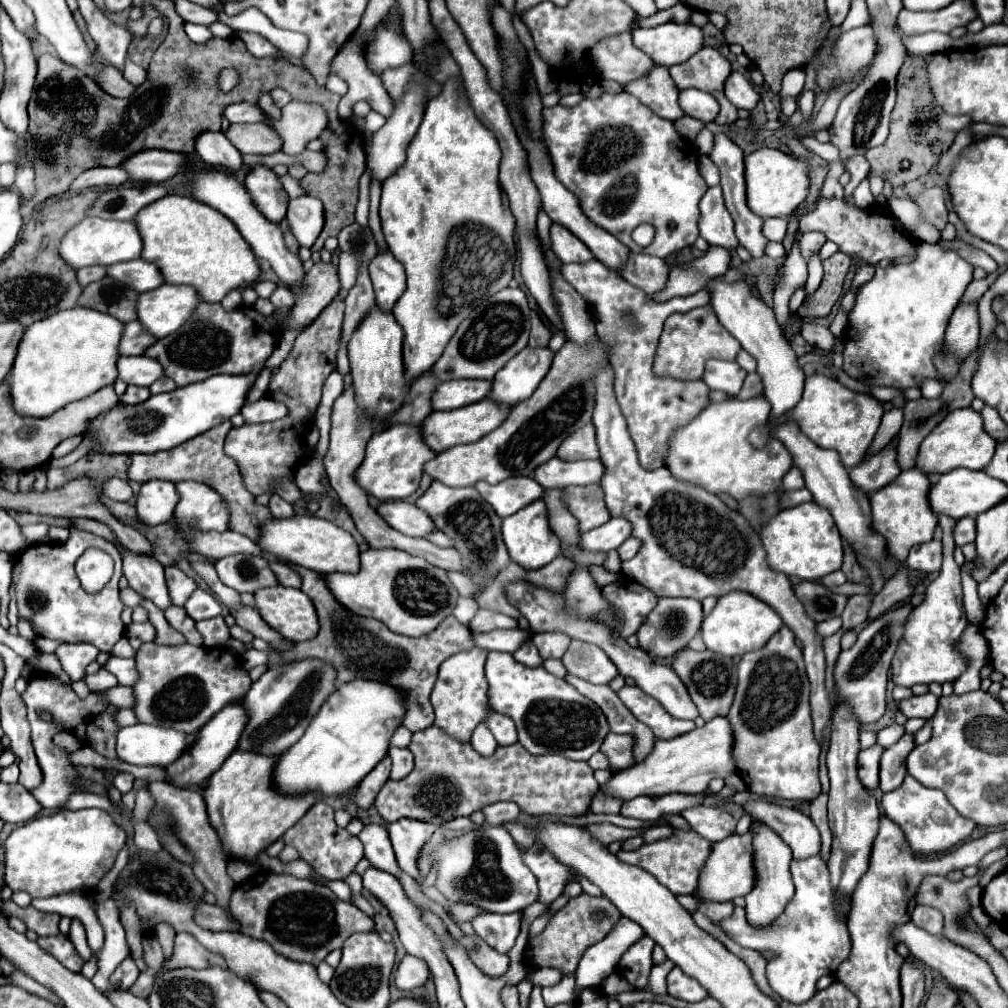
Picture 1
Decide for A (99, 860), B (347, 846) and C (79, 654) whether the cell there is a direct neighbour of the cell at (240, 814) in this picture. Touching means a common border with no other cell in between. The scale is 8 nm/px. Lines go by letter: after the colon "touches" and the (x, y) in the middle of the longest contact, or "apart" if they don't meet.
A: apart
B: touches (300, 818)
C: apart

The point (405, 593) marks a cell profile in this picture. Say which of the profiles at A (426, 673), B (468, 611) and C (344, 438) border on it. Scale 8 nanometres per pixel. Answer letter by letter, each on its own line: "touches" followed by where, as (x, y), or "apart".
A: touches (377, 619)
B: touches (455, 605)
C: touches (412, 555)

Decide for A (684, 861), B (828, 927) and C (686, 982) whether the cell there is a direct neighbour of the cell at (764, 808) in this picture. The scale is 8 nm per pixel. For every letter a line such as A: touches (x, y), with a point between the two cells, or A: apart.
A: apart
B: touches (806, 858)
C: apart

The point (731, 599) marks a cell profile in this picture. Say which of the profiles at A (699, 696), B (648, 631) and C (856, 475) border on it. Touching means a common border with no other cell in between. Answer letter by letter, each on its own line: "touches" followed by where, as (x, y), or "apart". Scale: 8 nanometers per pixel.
A: touches (719, 653)
B: touches (701, 624)
C: apart

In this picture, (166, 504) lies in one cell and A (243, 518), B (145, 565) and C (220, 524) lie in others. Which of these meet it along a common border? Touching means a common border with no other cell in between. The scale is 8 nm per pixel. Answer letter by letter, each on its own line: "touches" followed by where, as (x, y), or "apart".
A: touches (160, 479)
B: apart
C: touches (178, 501)

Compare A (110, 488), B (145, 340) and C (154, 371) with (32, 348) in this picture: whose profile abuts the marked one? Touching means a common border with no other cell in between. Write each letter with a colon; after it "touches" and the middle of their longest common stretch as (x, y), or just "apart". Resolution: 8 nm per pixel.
A: apart
B: touches (120, 340)
C: touches (117, 367)

